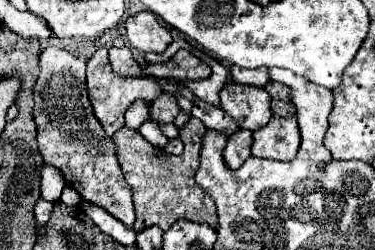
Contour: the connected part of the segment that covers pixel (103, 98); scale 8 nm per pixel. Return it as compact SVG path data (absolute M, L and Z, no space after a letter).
M102 47L98 49L92 59L88 61L88 69L86 69L86 81L88 81L88 95L90 95L90 103L92 109L98 117L98 121L102 123L106 135L114 135L120 127L124 127L124 111L132 105L134 99L146 99L146 101L154 101L160 93L162 87L158 85L156 79L150 77L124 77L118 75L108 59L108 51Z

